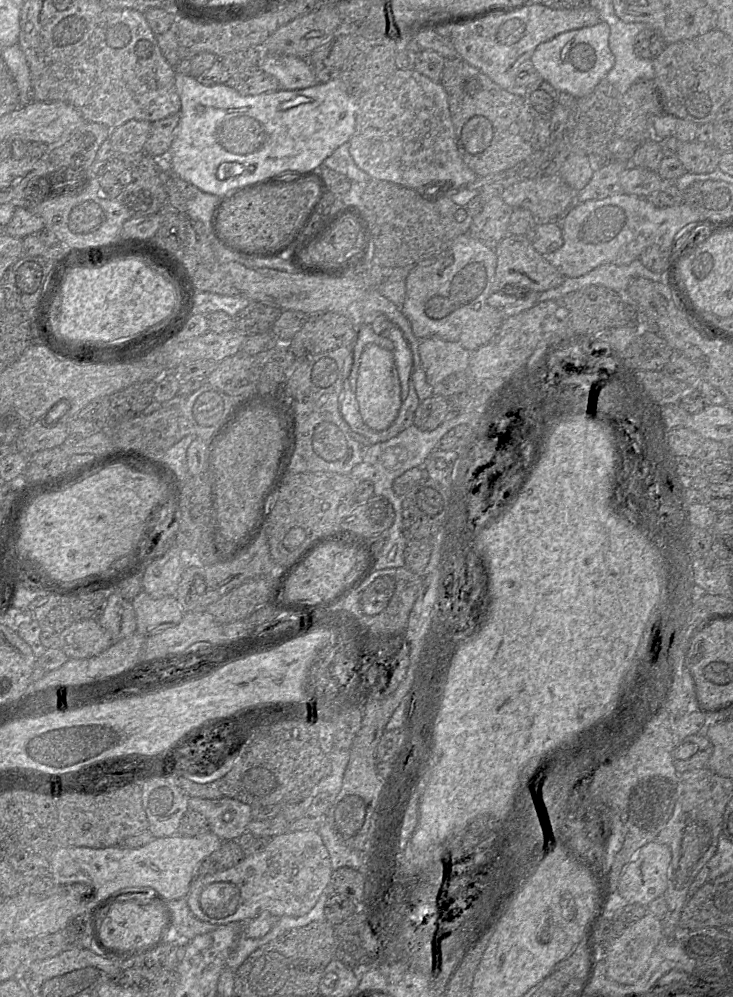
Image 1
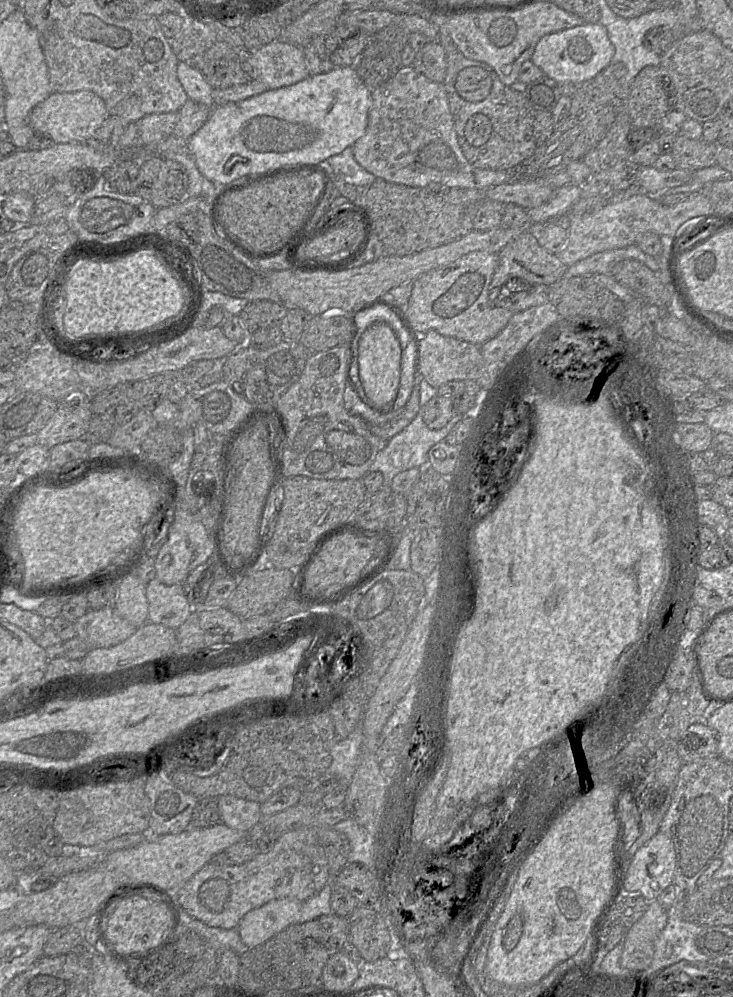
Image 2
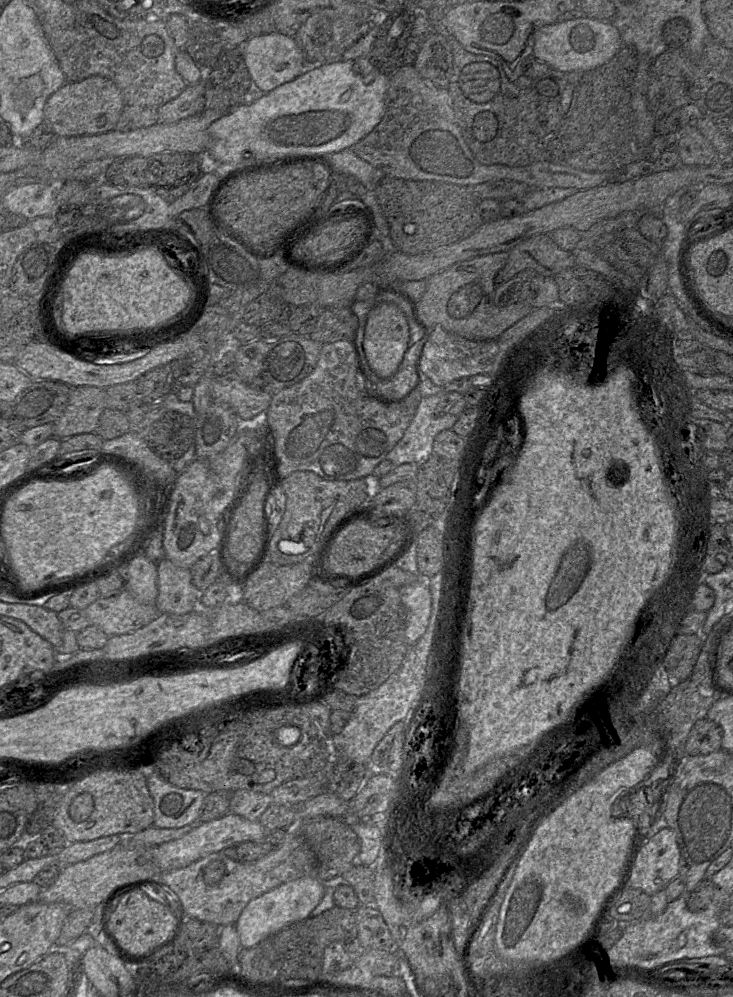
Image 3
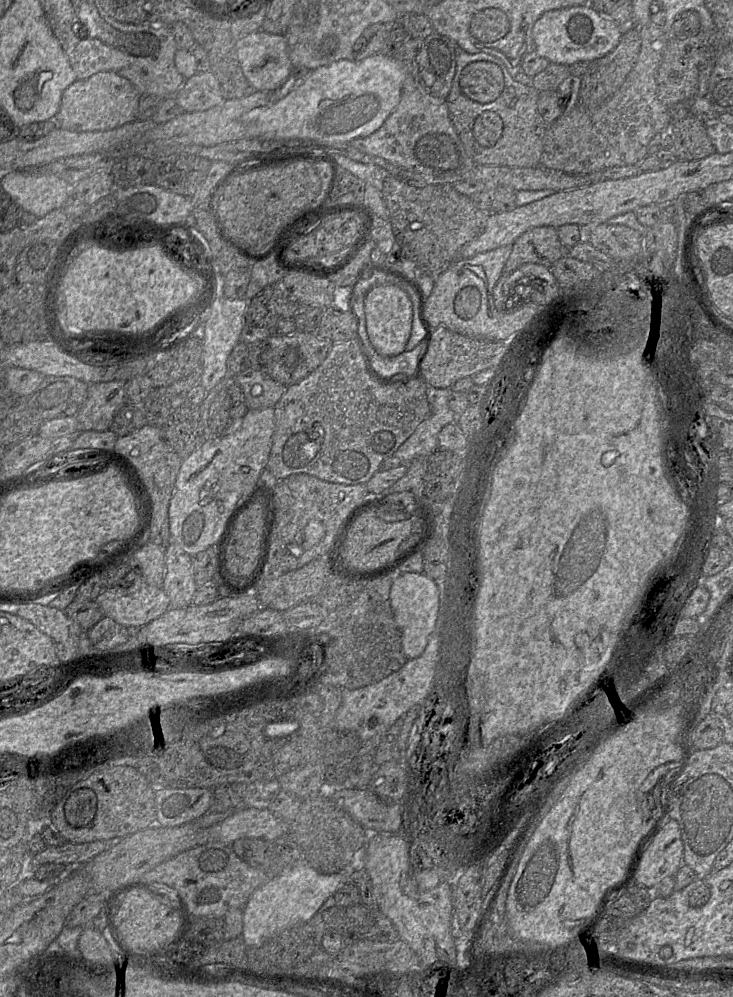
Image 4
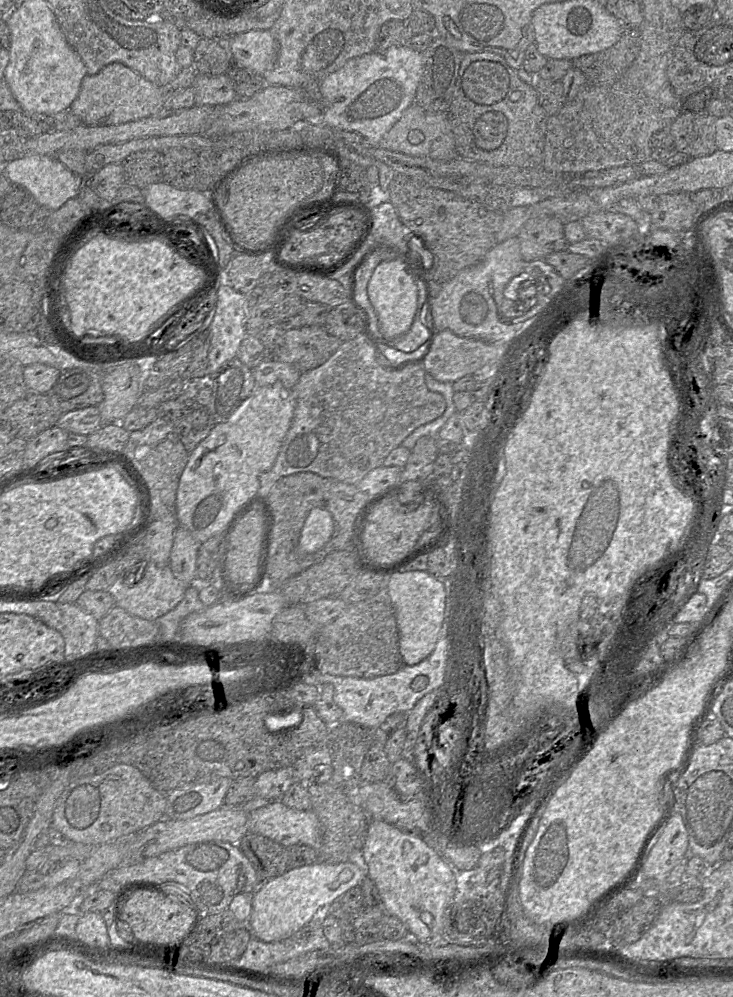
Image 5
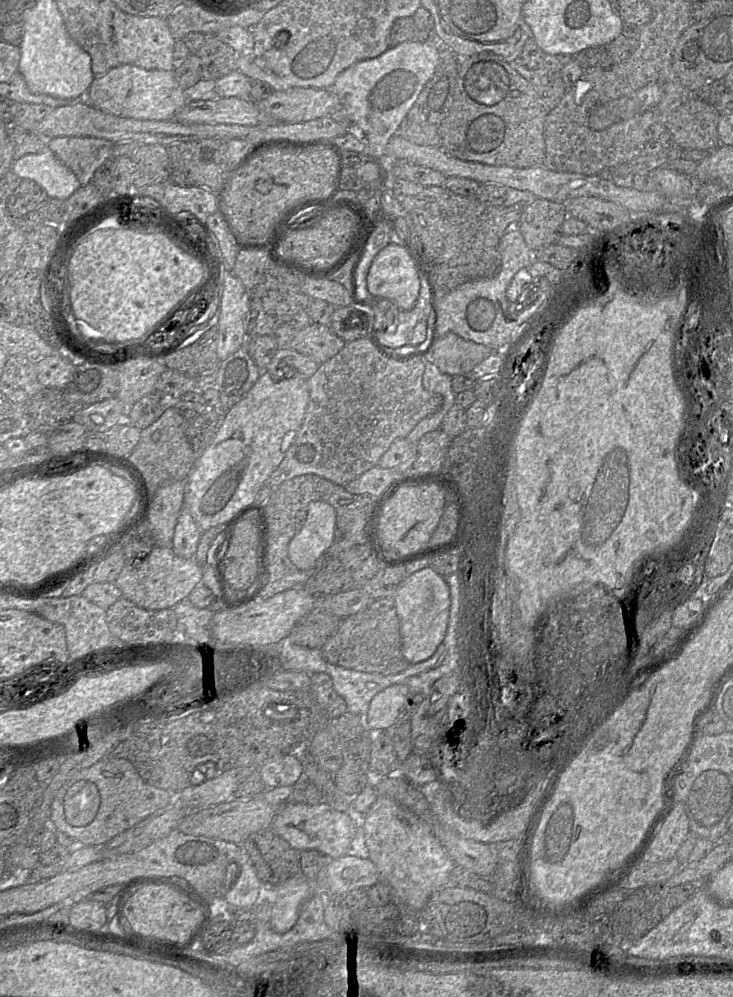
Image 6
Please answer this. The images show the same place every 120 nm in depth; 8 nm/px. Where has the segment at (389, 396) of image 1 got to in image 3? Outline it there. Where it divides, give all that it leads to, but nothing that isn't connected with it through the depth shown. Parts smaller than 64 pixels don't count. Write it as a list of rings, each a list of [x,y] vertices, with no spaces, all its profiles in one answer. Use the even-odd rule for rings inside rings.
[[[381,302],[370,310],[367,315],[362,346],[369,367],[379,378],[391,378],[397,372],[409,347],[409,336],[407,317],[398,305]]]

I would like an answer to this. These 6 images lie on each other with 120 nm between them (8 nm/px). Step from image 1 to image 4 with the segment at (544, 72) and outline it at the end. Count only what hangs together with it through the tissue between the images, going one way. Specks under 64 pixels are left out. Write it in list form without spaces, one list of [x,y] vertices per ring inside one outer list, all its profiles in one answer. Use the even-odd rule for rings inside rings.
[[[589,4],[550,10],[543,13],[532,28],[533,48],[550,63],[569,66],[576,62],[591,62],[611,52],[627,27],[600,15]]]

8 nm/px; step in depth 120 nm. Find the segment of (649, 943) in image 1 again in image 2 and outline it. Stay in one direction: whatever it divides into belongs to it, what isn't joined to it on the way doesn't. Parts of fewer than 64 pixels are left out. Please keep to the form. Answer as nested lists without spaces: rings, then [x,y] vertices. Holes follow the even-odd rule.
[[[657,900],[648,902],[648,908],[643,916],[627,929],[624,948],[620,957],[621,967],[631,971],[642,971],[650,966],[654,957],[655,938],[665,928],[668,918],[668,909],[664,909]]]

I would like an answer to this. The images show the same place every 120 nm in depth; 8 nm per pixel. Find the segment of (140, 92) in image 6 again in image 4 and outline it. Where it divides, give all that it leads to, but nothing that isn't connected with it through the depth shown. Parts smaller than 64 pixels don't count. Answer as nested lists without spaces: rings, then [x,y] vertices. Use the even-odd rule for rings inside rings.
[[[101,71],[84,80],[76,80],[63,93],[56,117],[59,127],[74,131],[104,131],[120,127],[137,119],[141,94],[125,77],[114,71]]]

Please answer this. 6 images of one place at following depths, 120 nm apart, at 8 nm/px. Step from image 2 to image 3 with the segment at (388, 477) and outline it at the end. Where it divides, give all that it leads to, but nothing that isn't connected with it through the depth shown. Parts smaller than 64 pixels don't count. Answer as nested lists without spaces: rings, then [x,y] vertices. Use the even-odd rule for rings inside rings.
[[[442,392],[421,399],[409,427],[386,456],[395,467],[425,463],[433,454],[434,438],[442,431],[452,429],[458,420],[457,415],[437,414],[441,397]]]

